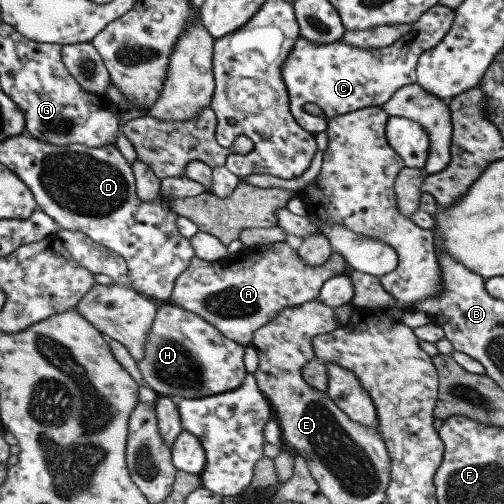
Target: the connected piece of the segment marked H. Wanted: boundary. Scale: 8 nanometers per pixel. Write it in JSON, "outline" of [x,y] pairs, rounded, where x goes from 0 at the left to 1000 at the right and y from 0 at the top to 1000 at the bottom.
{"outline":[[[331,599],[310,611],[274,732],[282,754],[312,786],[389,792],[474,770],[490,740],[482,704],[482,685],[442,667],[397,627]]]}

